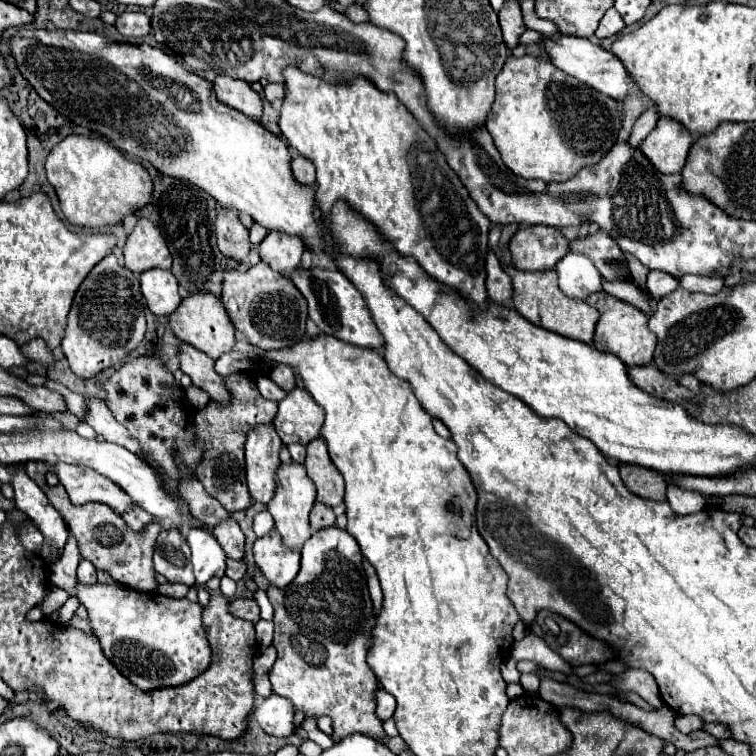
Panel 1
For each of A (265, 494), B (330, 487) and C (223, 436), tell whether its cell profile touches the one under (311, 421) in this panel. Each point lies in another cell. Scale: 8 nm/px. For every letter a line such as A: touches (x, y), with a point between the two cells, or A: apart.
A: touches (276, 432)
B: touches (312, 440)
C: touches (276, 412)

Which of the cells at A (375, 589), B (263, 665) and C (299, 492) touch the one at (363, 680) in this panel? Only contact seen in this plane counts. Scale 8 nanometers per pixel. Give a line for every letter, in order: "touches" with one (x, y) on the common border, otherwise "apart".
A: touches (367, 586)
B: touches (275, 658)
C: touches (306, 540)

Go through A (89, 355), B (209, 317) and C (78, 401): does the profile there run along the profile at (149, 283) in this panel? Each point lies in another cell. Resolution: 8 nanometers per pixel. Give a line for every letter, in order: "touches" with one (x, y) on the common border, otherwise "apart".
A: touches (141, 293)
B: touches (176, 308)
C: apart

